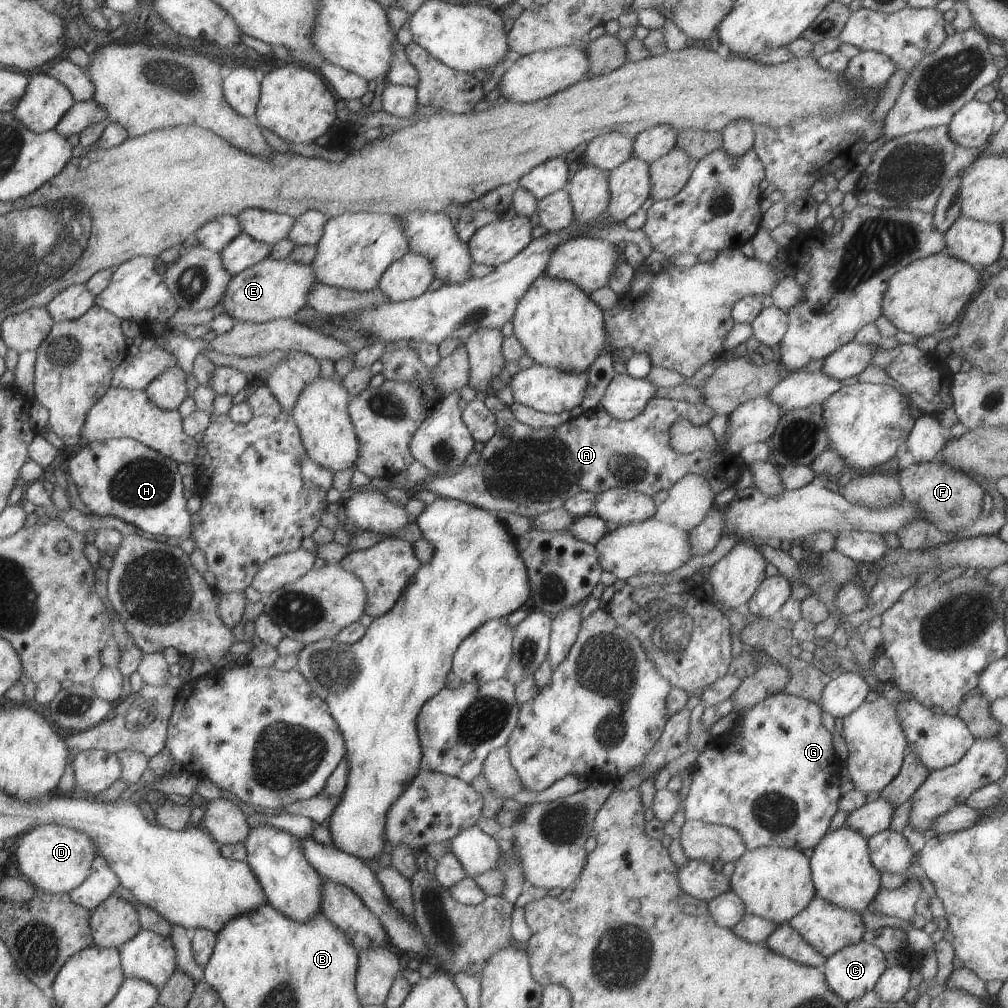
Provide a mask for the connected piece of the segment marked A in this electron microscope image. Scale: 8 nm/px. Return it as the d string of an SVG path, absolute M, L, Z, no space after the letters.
M487 395L483 401L484 404L486 404L486 406L494 413L497 420L497 429L496 434L494 434L488 442L484 443L484 449L481 452L482 458L480 458L480 461L475 467L465 466L464 470L460 470L460 472L453 474L452 476L435 476L433 480L430 480L430 482L426 484L426 490L434 492L438 494L438 496L447 499L458 499L459 501L467 502L472 506L477 506L483 509L485 508L487 511L498 510L514 512L514 514L527 516L529 519L532 519L544 512L562 508L564 503L570 497L576 496L579 491L594 493L596 495L610 488L627 488L628 490L641 492L642 494L646 494L646 496L653 497L660 489L669 490L669 487L671 487L676 481L679 481L680 478L686 476L688 473L692 473L706 478L706 480L709 481L712 492L716 495L719 492L722 492L722 490L726 490L726 488L735 487L739 481L739 477L741 476L743 468L741 459L730 454L728 450L724 448L718 448L718 450L712 450L712 452L706 452L706 450L695 450L694 452L690 452L690 454L678 454L678 452L672 448L672 444L670 444L670 426L678 420L680 415L685 414L685 402L683 401L652 397L648 401L648 404L646 404L646 408L644 408L636 418L630 420L616 420L616 418L612 418L606 410L596 408L594 410L584 411L578 417L571 417L561 426L551 428L541 427L539 429L532 428L529 425L519 422L512 414L510 406L506 405L497 395Z

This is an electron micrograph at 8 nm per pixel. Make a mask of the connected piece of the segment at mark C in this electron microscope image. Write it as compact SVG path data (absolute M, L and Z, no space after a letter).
M866 941L846 946L842 950L838 950L836 954L832 954L826 959L822 971L829 984L830 990L835 992L846 1003L852 1000L858 1000L865 994L868 994L878 982L884 970L886 970L886 953L880 948L876 948L873 944Z

